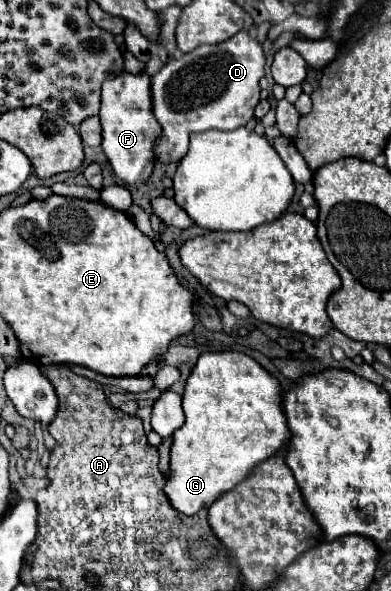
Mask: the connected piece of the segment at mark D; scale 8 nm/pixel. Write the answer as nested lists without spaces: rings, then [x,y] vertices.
[[[241,31],[231,39],[217,43],[217,45],[201,45],[191,53],[183,53],[179,59],[173,59],[163,65],[159,73],[151,77],[151,107],[153,115],[159,121],[163,135],[155,141],[155,159],[161,163],[179,163],[187,149],[189,149],[189,135],[207,129],[221,129],[233,131],[247,125],[253,119],[255,105],[261,101],[259,97],[259,81],[265,77],[265,53],[261,43],[255,39],[253,33]]]

